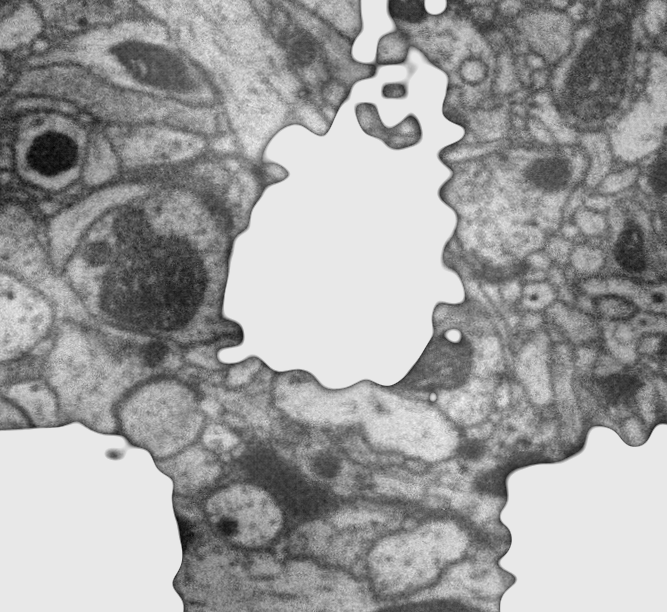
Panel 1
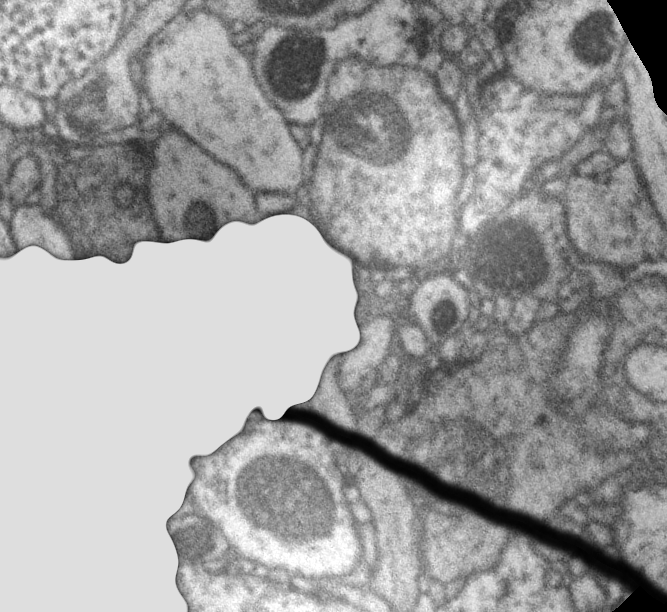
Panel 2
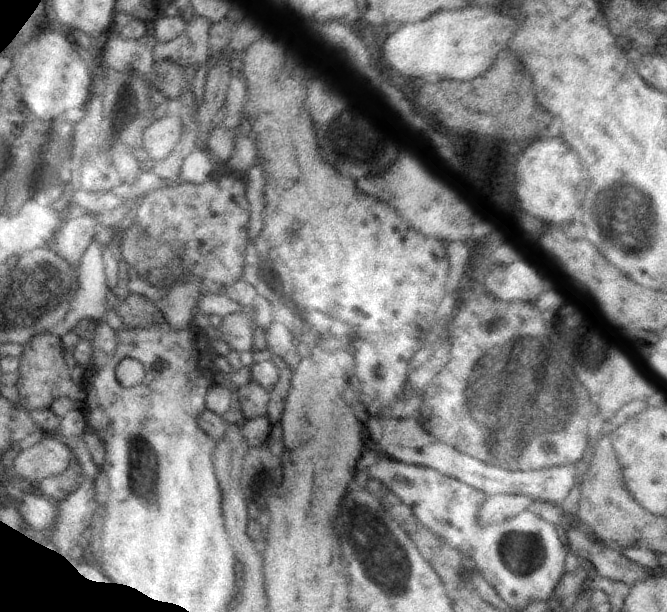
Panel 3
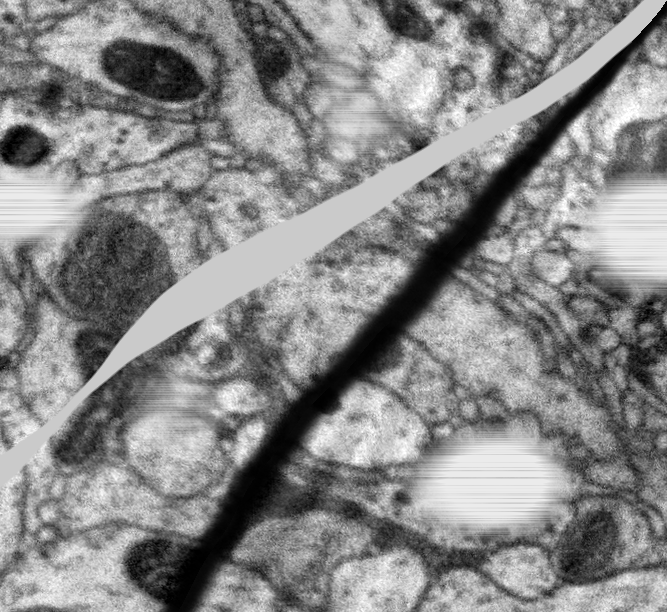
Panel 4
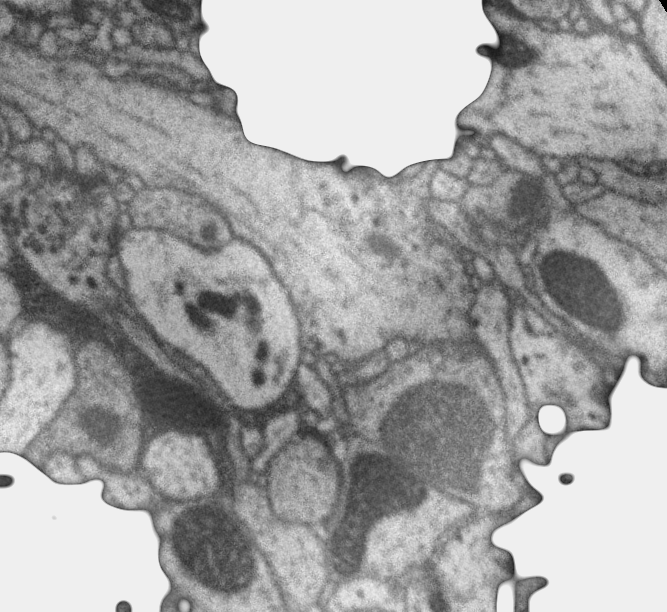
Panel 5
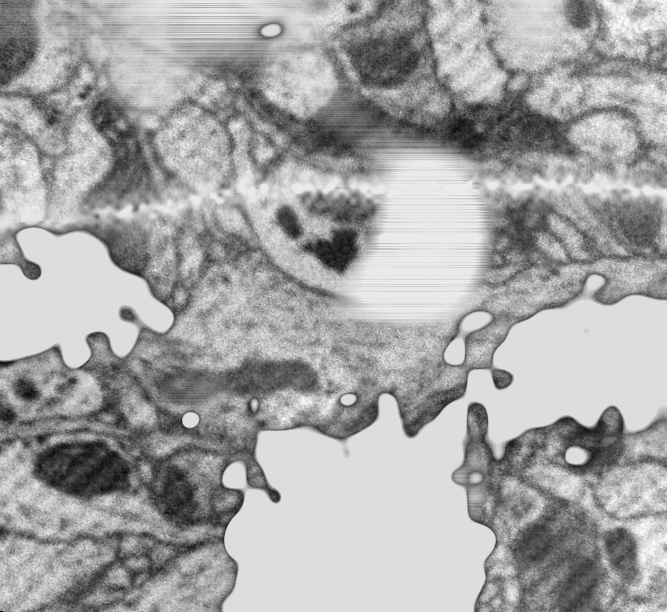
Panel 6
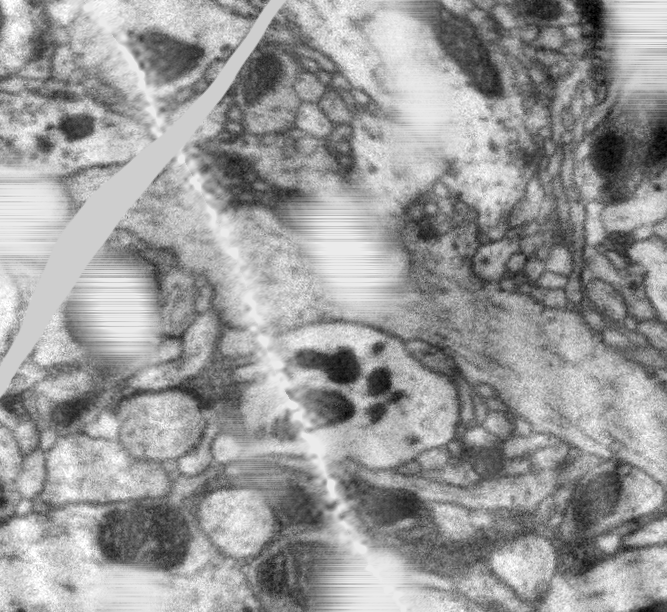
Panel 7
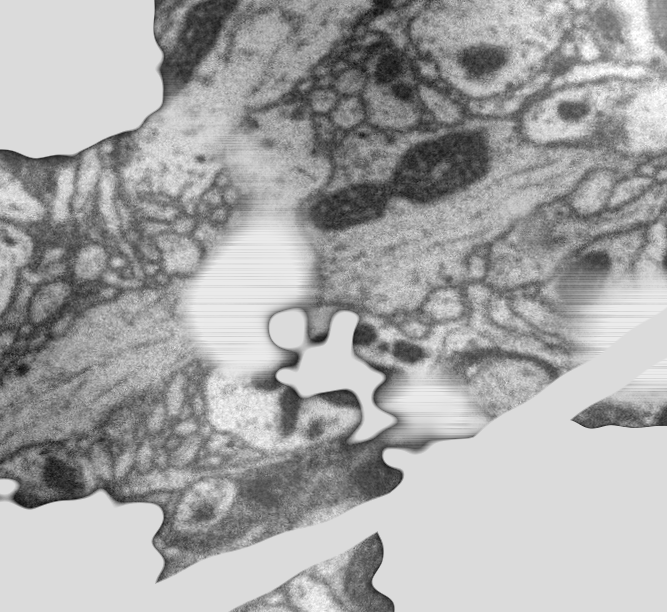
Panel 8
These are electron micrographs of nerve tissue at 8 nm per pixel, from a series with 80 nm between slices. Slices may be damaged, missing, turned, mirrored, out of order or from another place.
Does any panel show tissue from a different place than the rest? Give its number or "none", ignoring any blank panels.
2

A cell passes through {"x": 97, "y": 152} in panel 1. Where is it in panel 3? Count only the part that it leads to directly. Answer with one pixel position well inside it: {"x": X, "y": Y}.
{"x": 497, "y": 507}

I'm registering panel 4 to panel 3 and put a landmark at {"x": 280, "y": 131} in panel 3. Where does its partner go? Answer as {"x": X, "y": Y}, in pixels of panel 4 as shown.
{"x": 439, "y": 309}

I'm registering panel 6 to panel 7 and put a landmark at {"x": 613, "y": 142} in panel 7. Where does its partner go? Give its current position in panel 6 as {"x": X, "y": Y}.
{"x": 527, "y": 554}

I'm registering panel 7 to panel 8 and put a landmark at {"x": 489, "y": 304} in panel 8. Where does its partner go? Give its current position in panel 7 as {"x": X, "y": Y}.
{"x": 183, "y": 344}

